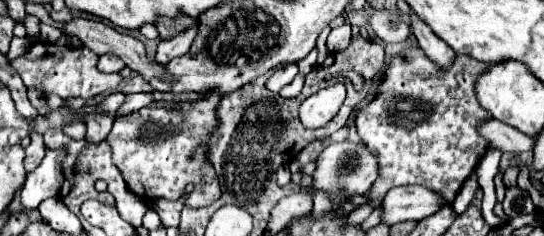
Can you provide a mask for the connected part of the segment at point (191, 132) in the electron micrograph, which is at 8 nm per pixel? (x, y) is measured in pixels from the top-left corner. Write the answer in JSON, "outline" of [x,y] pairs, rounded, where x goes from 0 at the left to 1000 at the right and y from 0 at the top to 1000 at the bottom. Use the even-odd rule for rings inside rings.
{"outline":[[[379,390],[379,407],[357,432],[320,432],[320,449],[279,432],[232,492],[213,492],[195,602],[206,627],[210,703],[228,746],[235,814],[268,847],[272,881],[283,881],[283,847],[294,839],[316,856],[335,847],[342,780],[357,771],[360,814],[342,831],[338,873],[375,881],[397,856],[404,831],[404,780],[386,678],[379,678],[379,610],[386,559],[401,534],[397,458],[404,424],[408,407],[401,407],[401,390]]]}

